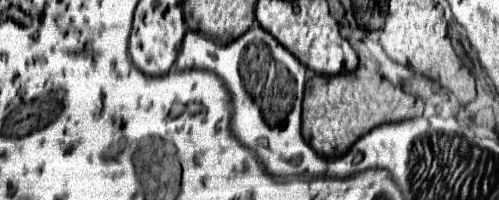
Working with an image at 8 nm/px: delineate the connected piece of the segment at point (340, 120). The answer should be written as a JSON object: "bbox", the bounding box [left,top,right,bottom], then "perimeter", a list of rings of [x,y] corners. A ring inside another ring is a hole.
{"bbox":[303,68,423,160],"perimeter":[[[367,68],[343,72],[337,76],[315,74],[307,80],[303,98],[303,138],[327,160],[343,156],[363,134],[385,122],[409,120],[423,114],[423,102],[417,96],[405,94],[399,86],[391,86],[381,74],[371,74]]]}

